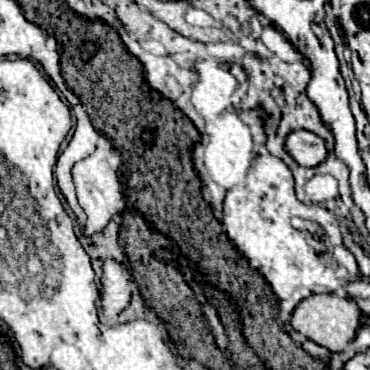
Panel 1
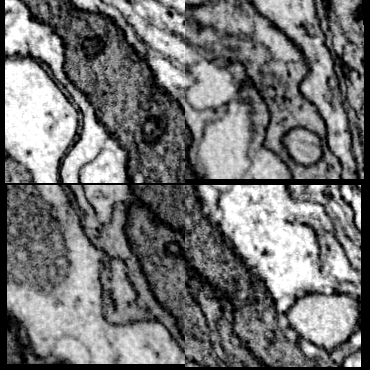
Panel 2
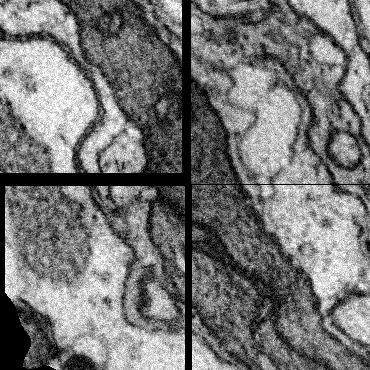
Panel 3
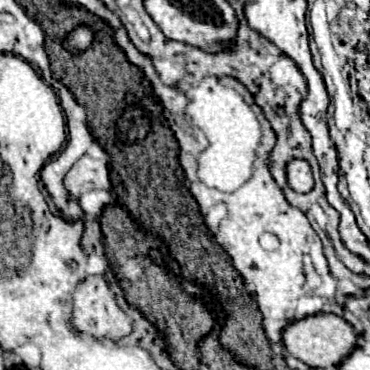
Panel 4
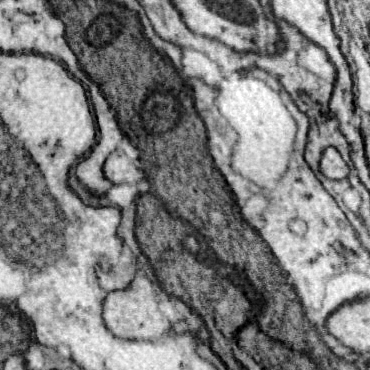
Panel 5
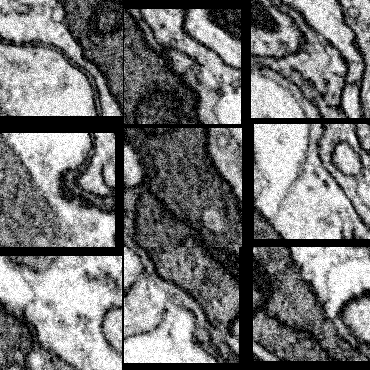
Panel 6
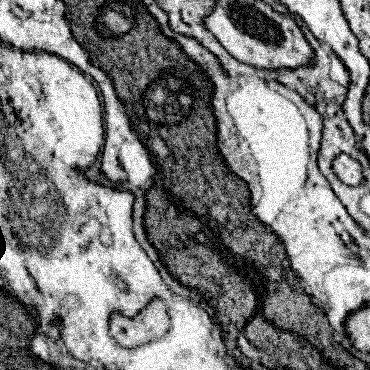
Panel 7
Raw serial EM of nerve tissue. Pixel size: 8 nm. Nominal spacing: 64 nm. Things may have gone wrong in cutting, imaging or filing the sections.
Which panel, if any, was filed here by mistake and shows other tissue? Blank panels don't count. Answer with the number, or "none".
none

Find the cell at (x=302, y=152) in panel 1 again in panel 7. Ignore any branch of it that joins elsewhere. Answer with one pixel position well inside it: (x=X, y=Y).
(x=349, y=171)

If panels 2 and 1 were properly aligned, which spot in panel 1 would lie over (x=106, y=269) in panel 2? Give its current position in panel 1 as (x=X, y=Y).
(x=103, y=272)

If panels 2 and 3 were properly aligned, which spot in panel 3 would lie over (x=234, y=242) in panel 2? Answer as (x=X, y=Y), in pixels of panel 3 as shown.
(x=271, y=240)

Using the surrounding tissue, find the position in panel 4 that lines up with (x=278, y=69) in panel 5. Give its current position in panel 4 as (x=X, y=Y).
(x=257, y=82)

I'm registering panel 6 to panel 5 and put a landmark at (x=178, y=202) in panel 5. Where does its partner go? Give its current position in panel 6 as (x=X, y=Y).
(x=173, y=206)

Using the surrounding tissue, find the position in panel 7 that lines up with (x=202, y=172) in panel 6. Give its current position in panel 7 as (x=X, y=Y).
(x=207, y=168)

